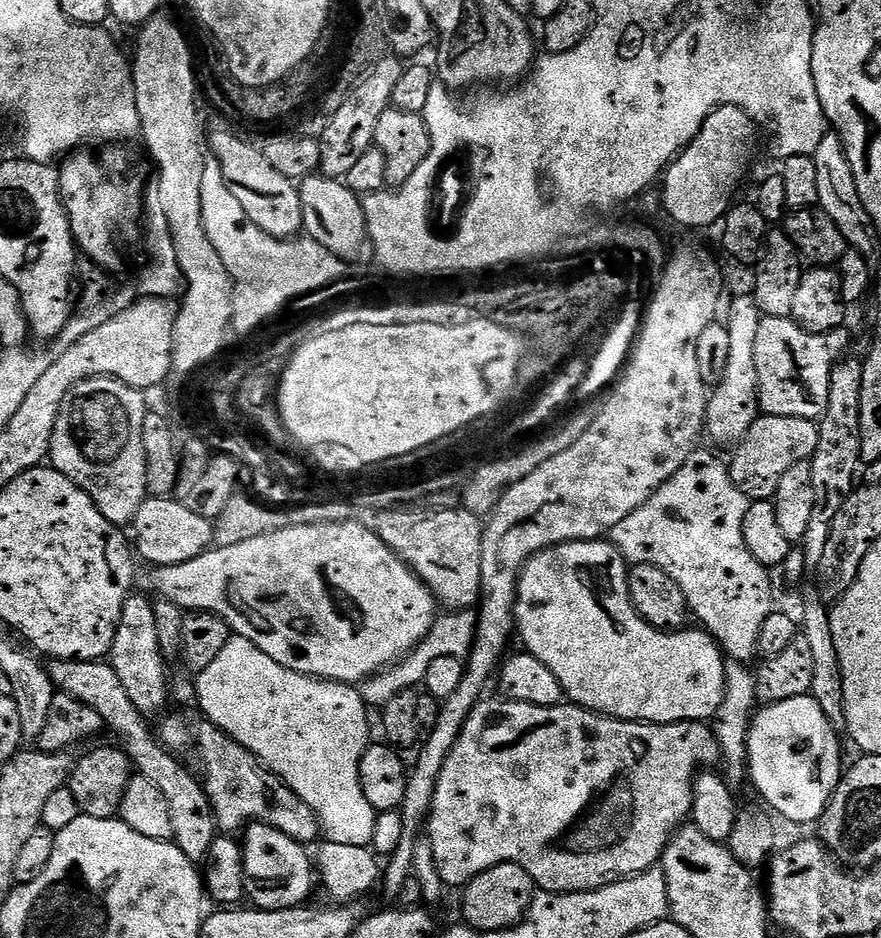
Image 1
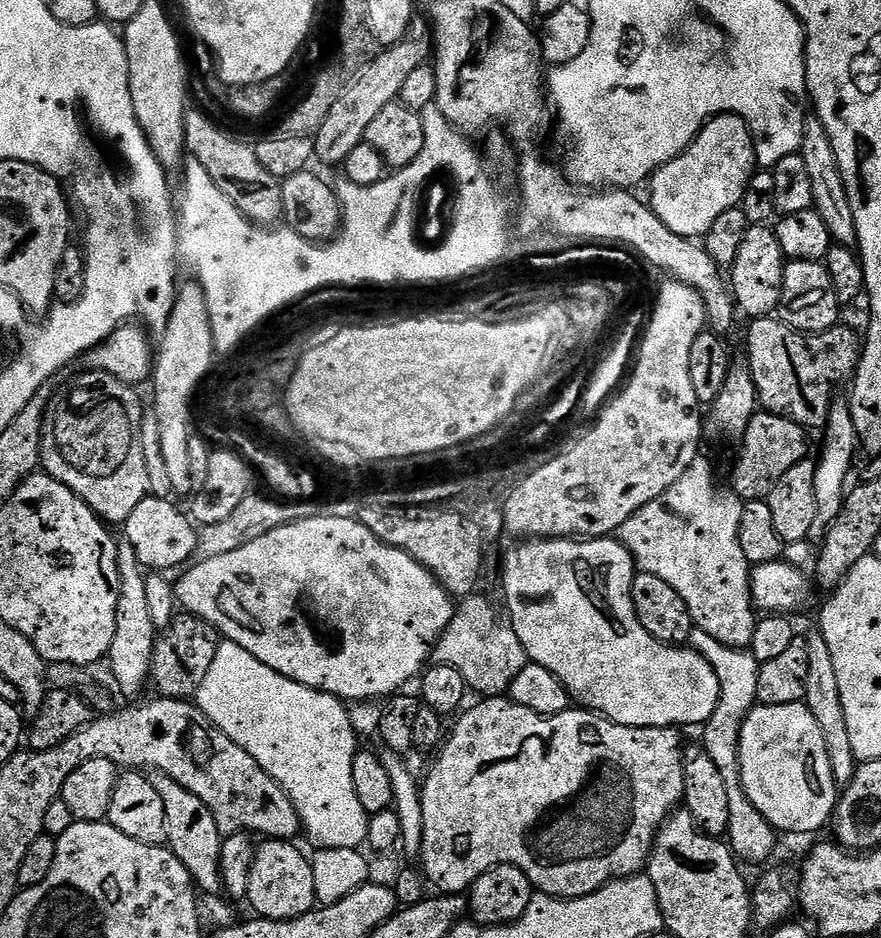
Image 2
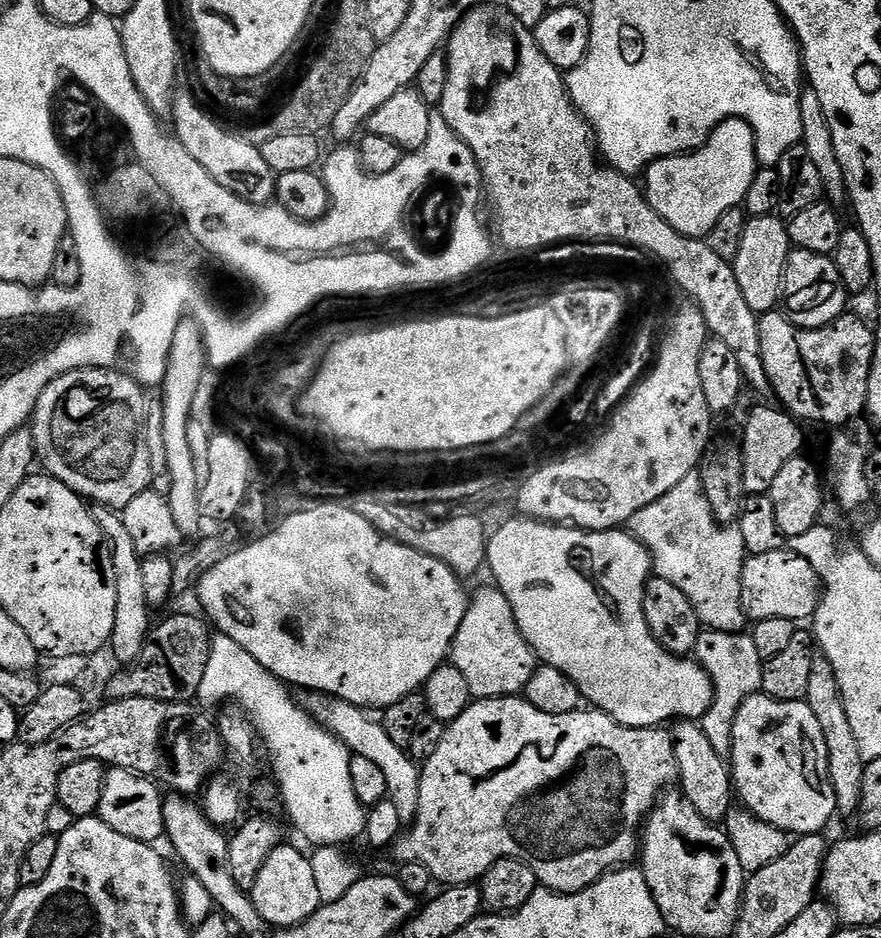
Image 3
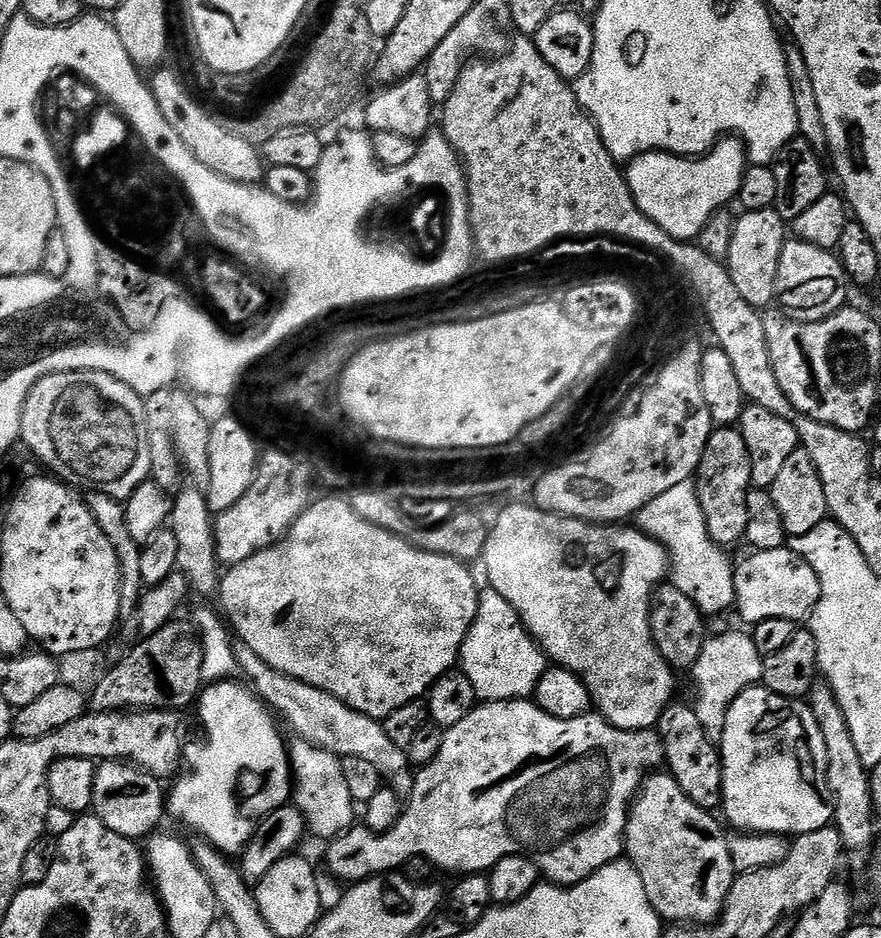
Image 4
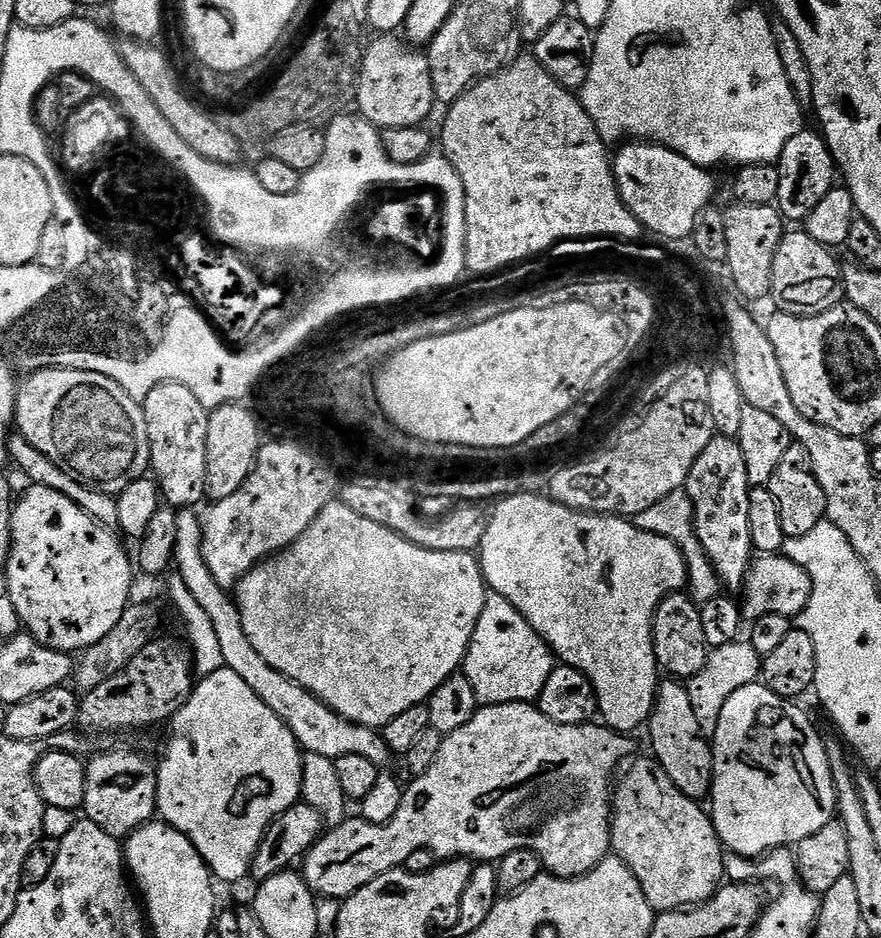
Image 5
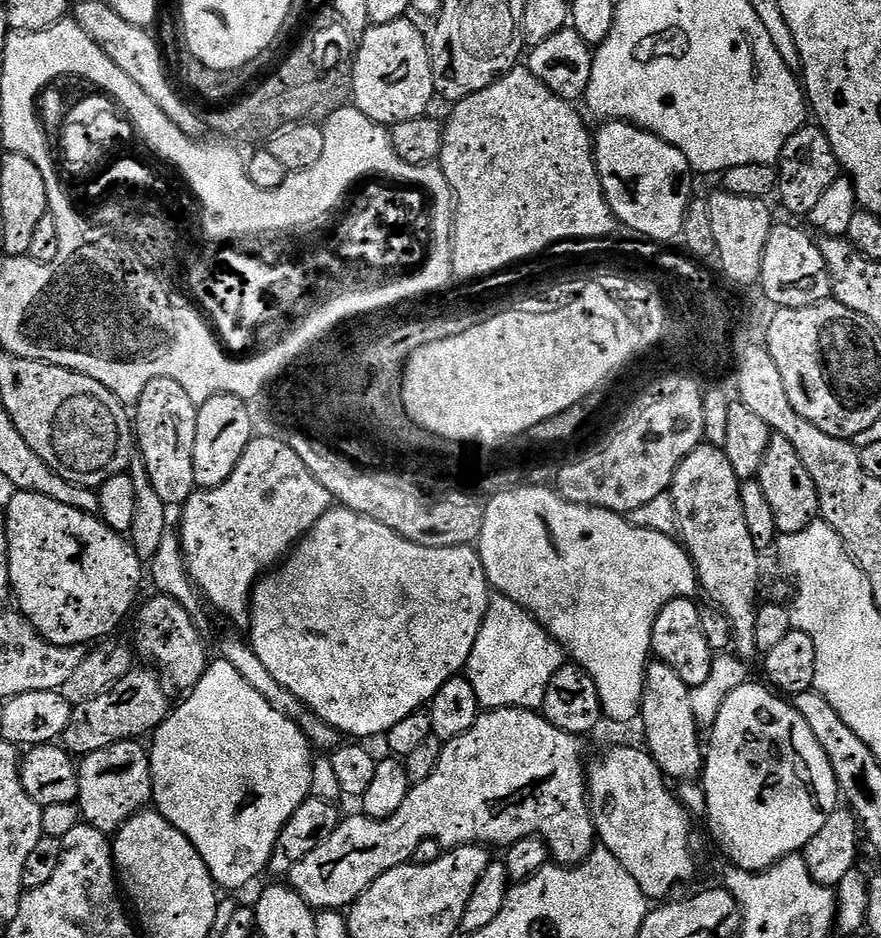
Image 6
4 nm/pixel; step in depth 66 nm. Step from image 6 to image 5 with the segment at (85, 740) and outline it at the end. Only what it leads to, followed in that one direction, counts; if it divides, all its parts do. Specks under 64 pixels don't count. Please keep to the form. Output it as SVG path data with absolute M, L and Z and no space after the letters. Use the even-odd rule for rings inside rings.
M156 638L145 646L139 654L120 673L114 674L108 681L96 689L85 691L80 696L79 727L88 732L132 732L135 728L148 728L151 724L171 721L182 710L190 698L194 687L194 665L192 649L180 644L171 644L168 640Z

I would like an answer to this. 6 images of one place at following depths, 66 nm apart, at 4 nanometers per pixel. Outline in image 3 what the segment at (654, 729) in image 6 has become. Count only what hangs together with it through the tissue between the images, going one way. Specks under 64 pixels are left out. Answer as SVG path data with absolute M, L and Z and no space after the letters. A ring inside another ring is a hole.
M681 720L673 723L670 728L672 746L676 755L676 771L678 773L679 791L709 822L723 822L728 812L734 807L734 785L729 765L725 757L710 746L710 741L695 720Z

